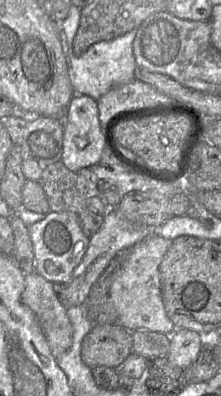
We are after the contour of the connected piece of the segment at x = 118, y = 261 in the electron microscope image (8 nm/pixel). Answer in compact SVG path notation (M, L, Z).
M151 234L113 258L109 299L116 310L118 323L129 331L149 330L171 335L175 330L163 305L160 281L160 264L169 245L169 240Z

